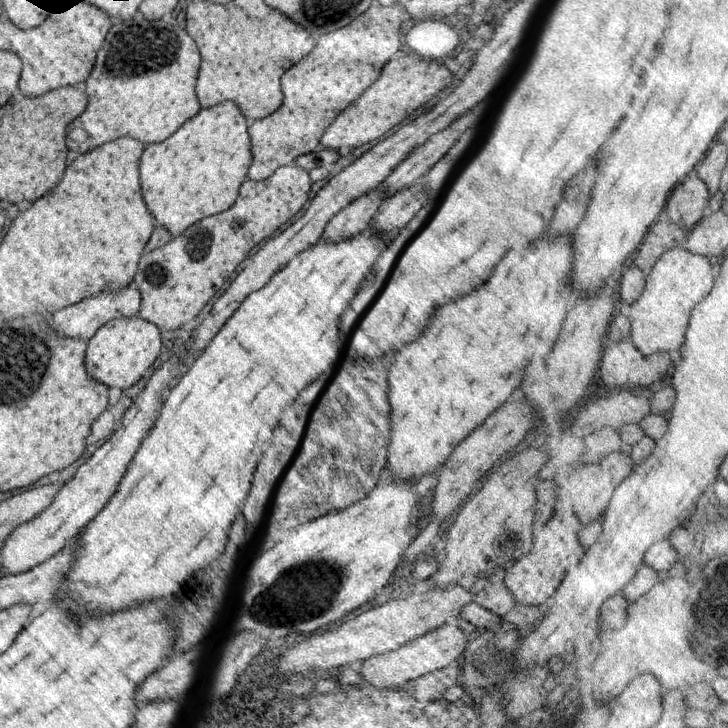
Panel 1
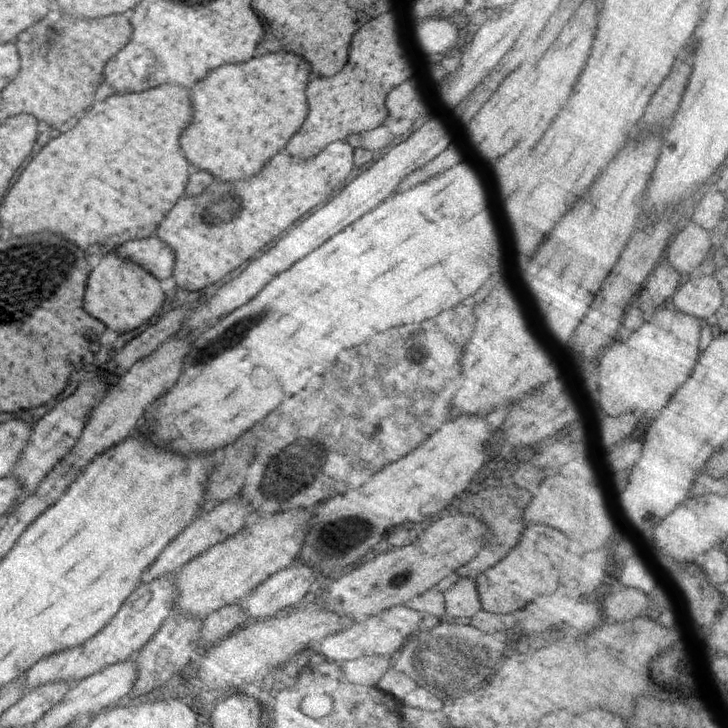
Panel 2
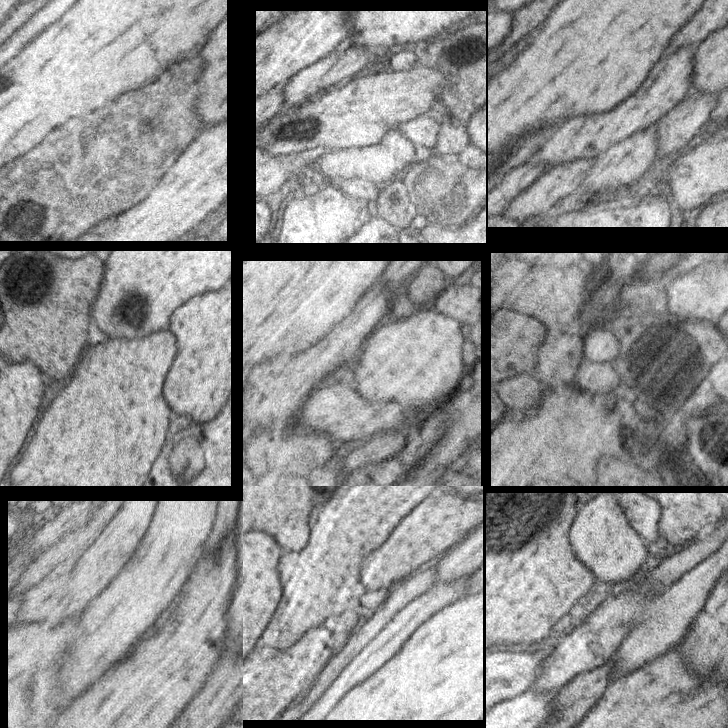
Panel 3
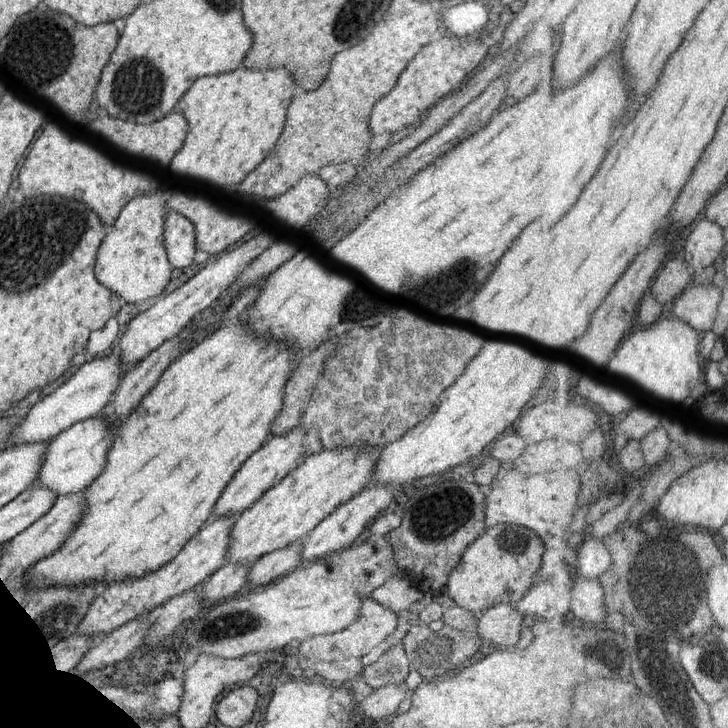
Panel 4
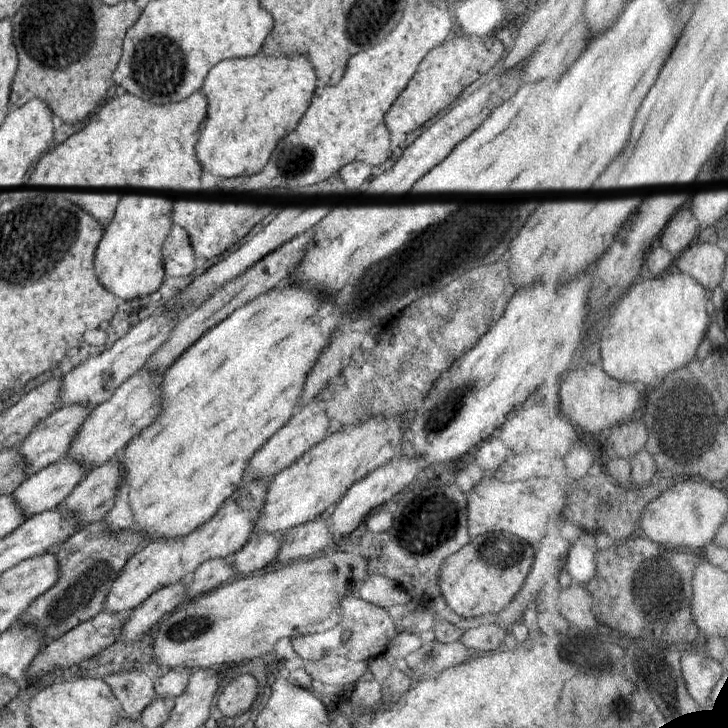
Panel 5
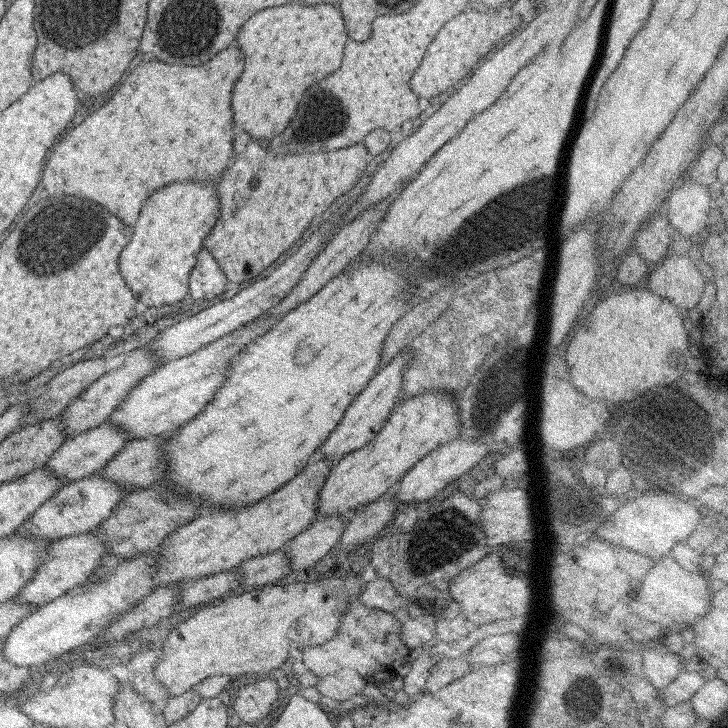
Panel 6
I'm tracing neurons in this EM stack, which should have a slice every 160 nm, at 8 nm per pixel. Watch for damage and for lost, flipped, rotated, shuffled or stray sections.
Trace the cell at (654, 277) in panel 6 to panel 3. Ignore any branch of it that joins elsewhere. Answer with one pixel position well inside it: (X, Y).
(464, 304)

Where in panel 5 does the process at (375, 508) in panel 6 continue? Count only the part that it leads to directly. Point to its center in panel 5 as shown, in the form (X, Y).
(296, 543)

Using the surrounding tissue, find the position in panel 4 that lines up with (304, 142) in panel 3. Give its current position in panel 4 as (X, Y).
(288, 629)

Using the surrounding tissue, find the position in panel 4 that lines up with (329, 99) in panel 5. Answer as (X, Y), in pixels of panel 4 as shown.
(320, 95)

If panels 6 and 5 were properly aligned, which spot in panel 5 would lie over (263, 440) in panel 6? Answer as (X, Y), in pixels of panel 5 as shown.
(234, 426)

